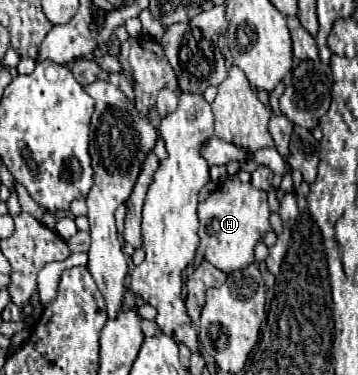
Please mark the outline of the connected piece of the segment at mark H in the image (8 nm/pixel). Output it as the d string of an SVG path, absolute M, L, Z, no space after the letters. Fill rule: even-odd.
M229 177L217 191L213 191L197 207L199 213L199 251L217 269L231 273L245 269L255 261L253 249L257 241L271 229L267 205L267 193L255 189L251 183L241 183L237 177Z

